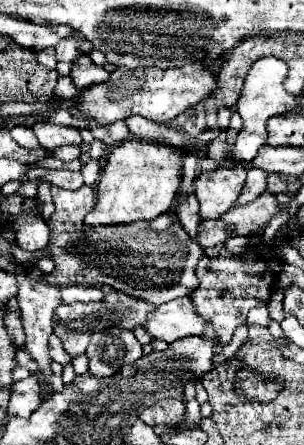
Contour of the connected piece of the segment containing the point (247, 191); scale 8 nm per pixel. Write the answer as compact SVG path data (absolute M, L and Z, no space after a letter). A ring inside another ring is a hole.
M249 169L247 171L247 181L241 189L241 195L237 197L235 205L247 205L251 201L255 201L261 193L265 193L265 179L267 179L267 173L261 171L261 169Z

